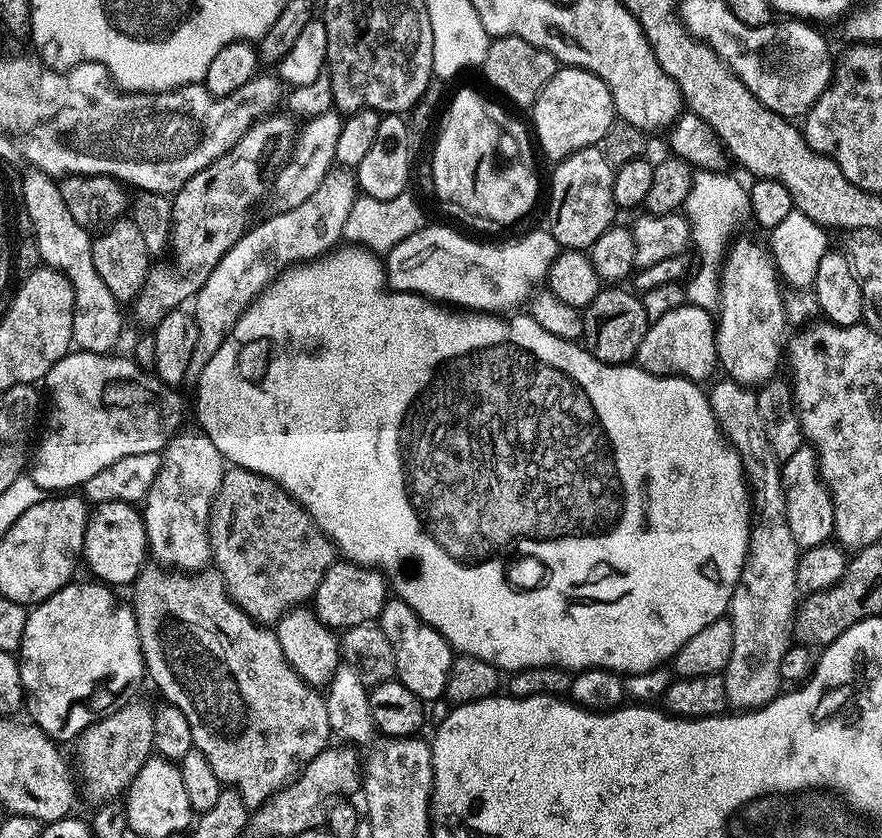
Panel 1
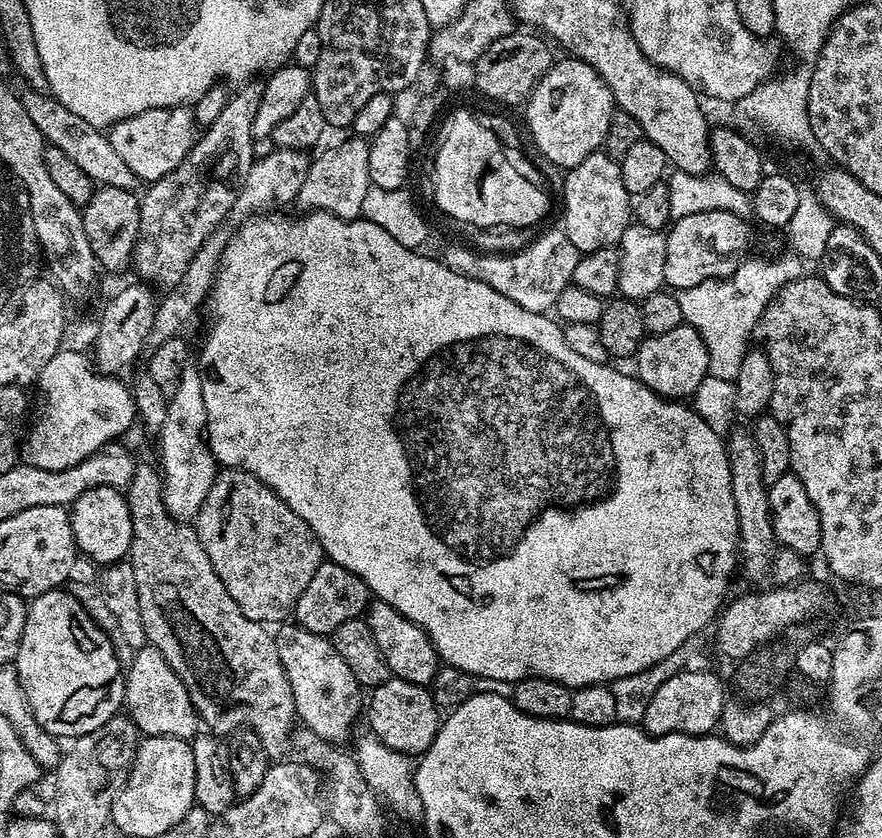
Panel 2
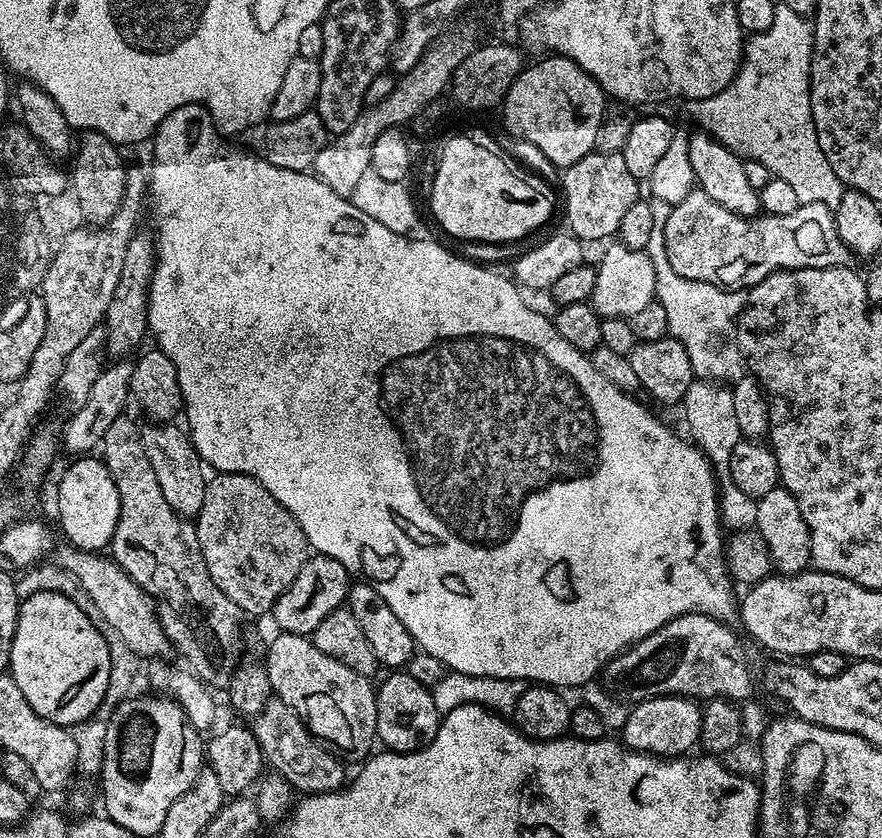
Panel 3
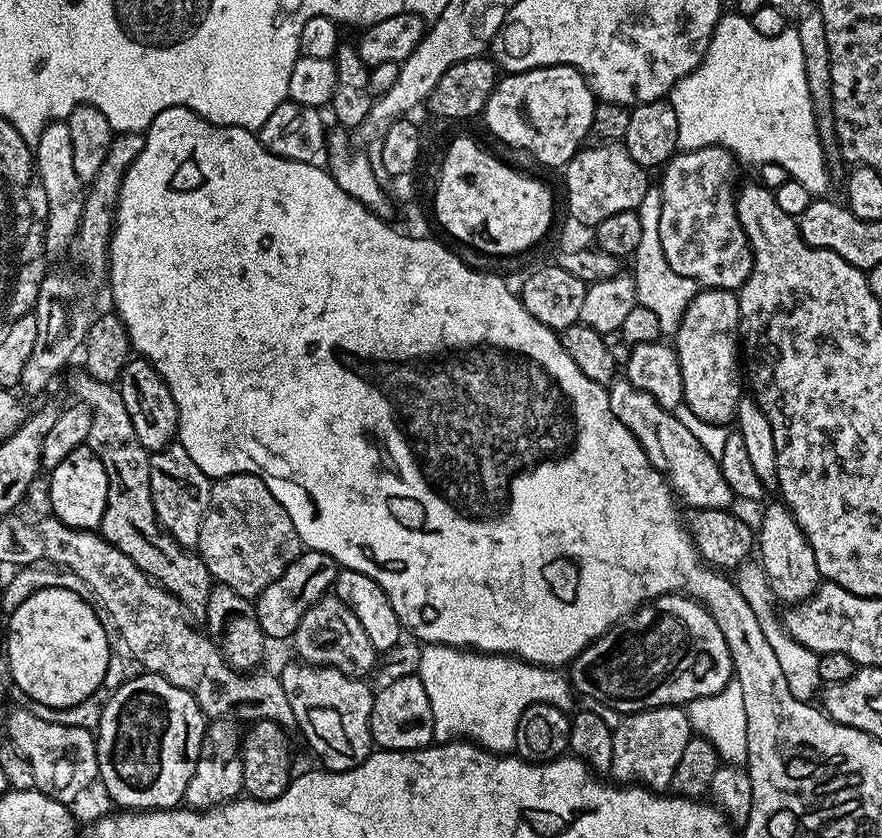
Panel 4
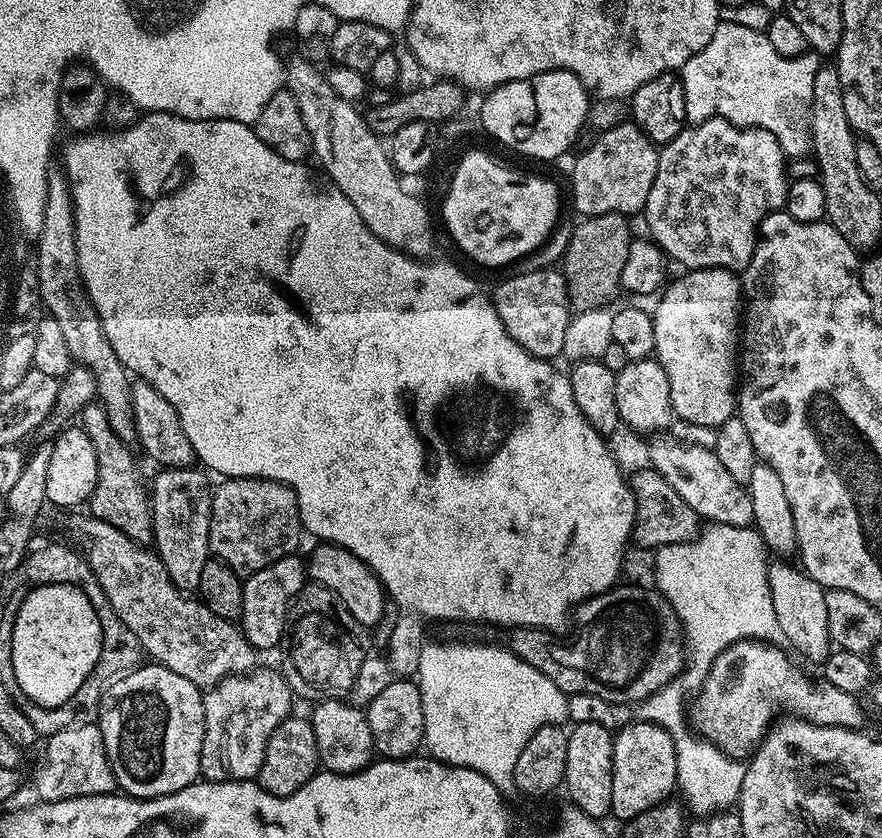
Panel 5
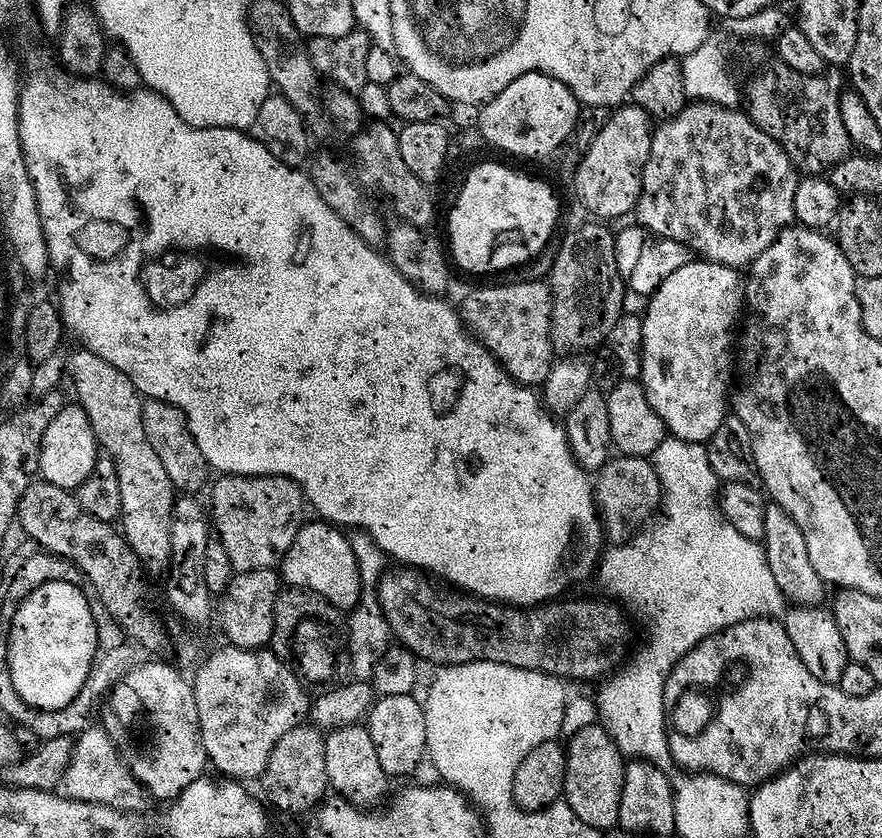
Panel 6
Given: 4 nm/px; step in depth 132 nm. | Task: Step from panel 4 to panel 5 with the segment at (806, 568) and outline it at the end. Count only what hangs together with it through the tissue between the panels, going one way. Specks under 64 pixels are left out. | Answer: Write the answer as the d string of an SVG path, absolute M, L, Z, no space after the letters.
M776 558L768 566L770 594L774 602L774 614L778 618L778 626L782 626L784 640L792 643L806 659L822 662L833 647L826 610L828 592L824 585L819 584L813 576L809 576L803 567L795 563L787 564L788 562L787 559Z

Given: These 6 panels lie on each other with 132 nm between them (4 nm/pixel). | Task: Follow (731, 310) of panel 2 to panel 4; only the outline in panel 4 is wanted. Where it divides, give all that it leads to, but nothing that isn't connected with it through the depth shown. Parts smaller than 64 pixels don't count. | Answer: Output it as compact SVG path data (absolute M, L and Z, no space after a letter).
M650 186L636 211L641 223L641 241L632 255L634 270L632 277L636 283L636 301L641 308L653 311L658 317L661 333L666 336L675 335L680 325L686 306L695 298L698 285L696 280L688 279L671 269L663 253L662 240L658 238L658 222L661 221L661 192L659 187Z

